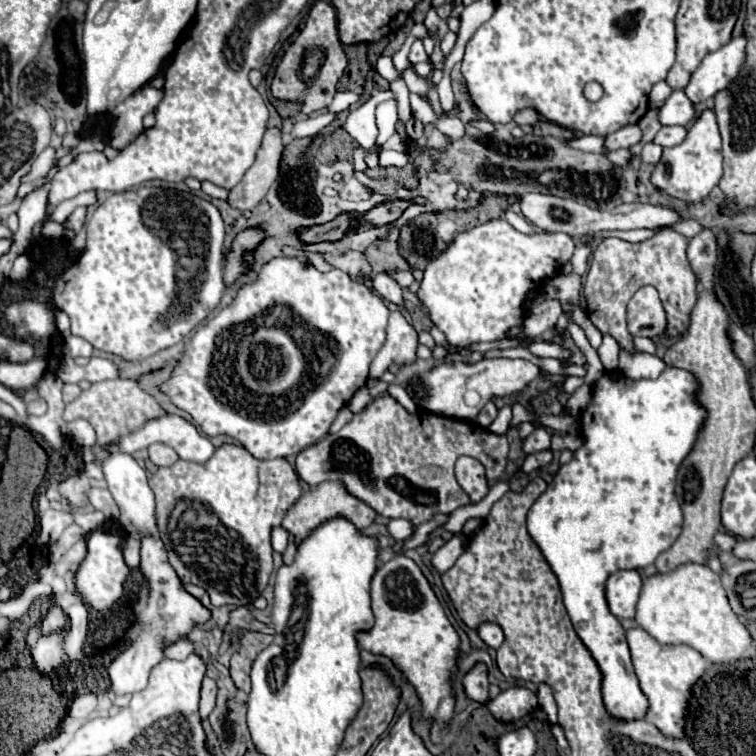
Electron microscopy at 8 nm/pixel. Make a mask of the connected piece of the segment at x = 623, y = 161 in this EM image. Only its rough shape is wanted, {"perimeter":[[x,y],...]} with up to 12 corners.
{"perimeter":[[629,148],[611,152],[611,164],[629,168],[633,154]]}

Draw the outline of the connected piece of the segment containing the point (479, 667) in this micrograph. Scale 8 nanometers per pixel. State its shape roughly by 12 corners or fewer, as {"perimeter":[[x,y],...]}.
{"perimeter":[[477,662],[465,676],[469,700],[489,702],[489,668]]}

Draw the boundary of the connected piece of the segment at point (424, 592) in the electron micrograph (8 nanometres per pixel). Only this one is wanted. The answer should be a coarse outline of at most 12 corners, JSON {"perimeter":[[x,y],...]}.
{"perimeter":[[397,554],[375,570],[359,646],[393,658],[445,726],[459,636]]}

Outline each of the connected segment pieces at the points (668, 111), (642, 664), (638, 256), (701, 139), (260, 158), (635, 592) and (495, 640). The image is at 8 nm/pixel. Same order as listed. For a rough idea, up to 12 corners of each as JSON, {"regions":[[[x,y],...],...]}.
{"regions":[[[673,90],[659,112],[661,124],[687,126],[695,108]],[[639,626],[627,642],[645,720],[683,738],[691,686],[707,668],[685,644],[661,646]],[[683,234],[603,238],[583,292],[587,316],[637,352],[625,308],[643,286],[681,338],[697,300]],[[705,108],[651,182],[697,202],[723,174],[719,126]],[[269,128],[255,164],[229,190],[233,208],[249,210],[279,176],[281,128]],[[609,576],[605,596],[615,618],[635,618],[641,578]],[[485,622],[479,626],[481,640],[499,648],[503,644],[503,630],[499,624]]]}

